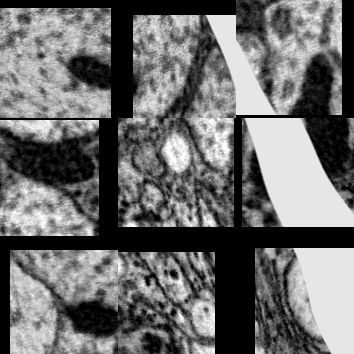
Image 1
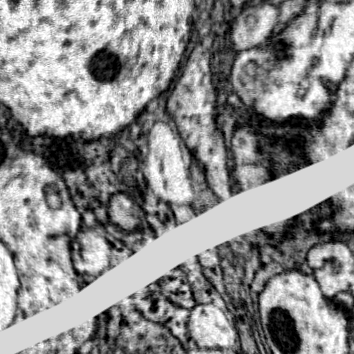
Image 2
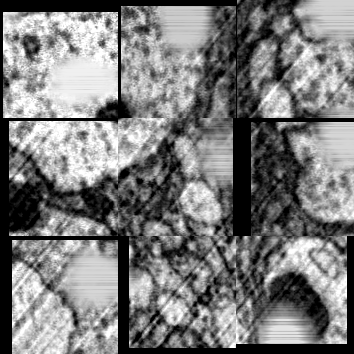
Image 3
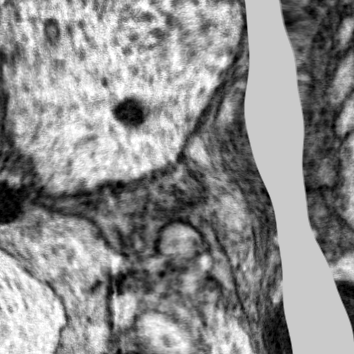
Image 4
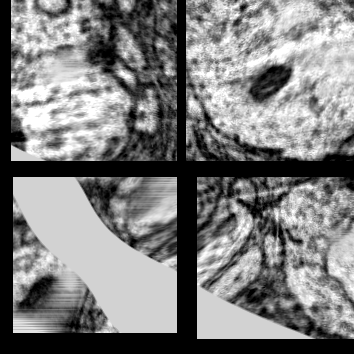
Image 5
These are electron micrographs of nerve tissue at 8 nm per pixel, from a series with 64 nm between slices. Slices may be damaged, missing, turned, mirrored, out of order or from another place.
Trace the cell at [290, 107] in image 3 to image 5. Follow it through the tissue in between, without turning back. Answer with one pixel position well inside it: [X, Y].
[124, 74]

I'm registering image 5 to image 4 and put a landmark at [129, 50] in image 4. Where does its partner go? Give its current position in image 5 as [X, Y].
[270, 10]

